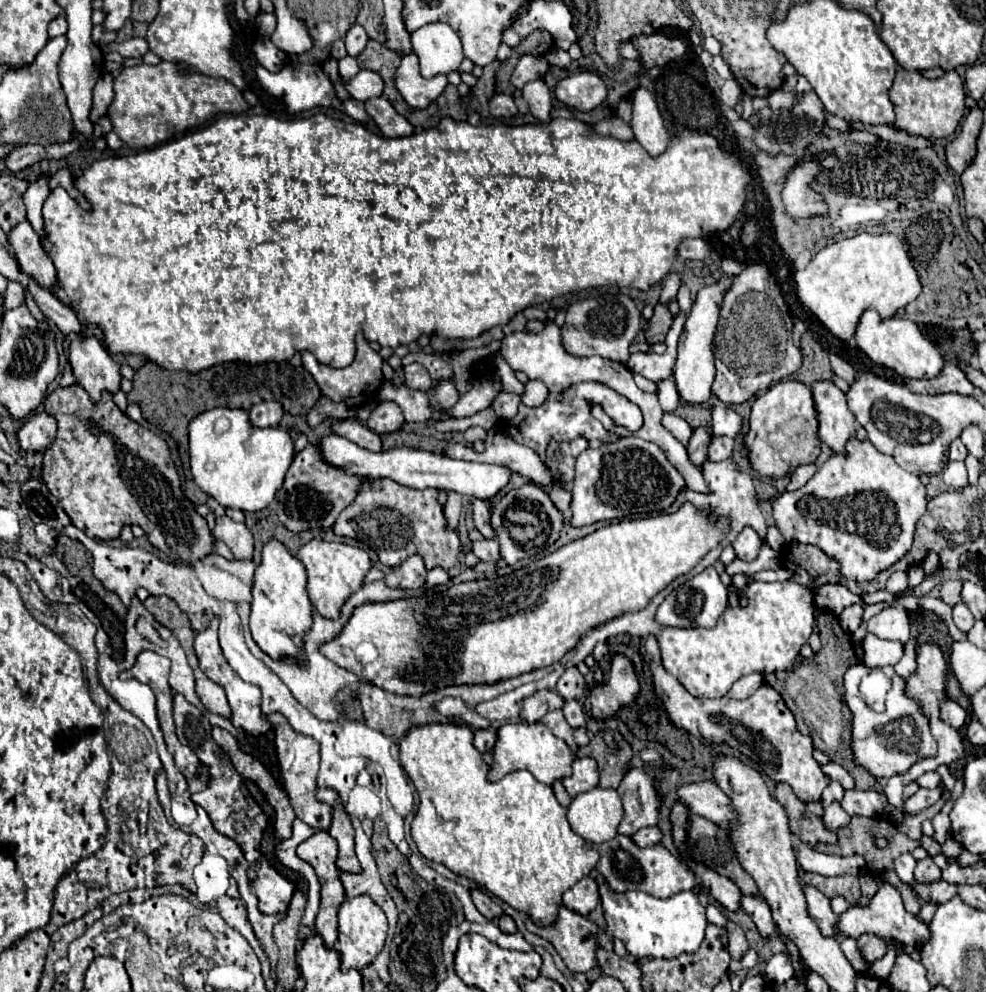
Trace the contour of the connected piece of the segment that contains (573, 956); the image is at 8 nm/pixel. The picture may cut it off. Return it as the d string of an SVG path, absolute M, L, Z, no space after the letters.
M565 906L559 908L559 920L549 928L539 928L533 920L525 920L527 930L533 934L549 940L557 954L563 958L571 972L589 972L591 968L599 966L597 962L597 948L599 948L599 928L589 918L567 910Z

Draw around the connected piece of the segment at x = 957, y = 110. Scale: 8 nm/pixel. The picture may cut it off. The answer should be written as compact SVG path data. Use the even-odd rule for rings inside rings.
M897 68L889 98L895 106L895 124L893 126L897 130L907 132L909 136L923 136L927 140L951 136L965 114L963 80L953 70L941 78L931 80L931 78L925 78L917 70Z

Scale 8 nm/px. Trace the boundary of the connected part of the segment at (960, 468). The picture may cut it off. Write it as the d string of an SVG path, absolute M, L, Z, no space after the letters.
M949 462L945 466L945 470L943 470L943 480L951 488L955 488L955 490L967 486L967 470L965 470L965 464L963 462Z

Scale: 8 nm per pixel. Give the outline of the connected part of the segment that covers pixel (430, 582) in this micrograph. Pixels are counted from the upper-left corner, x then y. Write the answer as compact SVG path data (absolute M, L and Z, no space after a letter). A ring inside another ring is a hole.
M433 568L427 572L427 582L425 582L427 588L435 588L435 586L445 584L445 582L449 582L449 576L443 568Z

